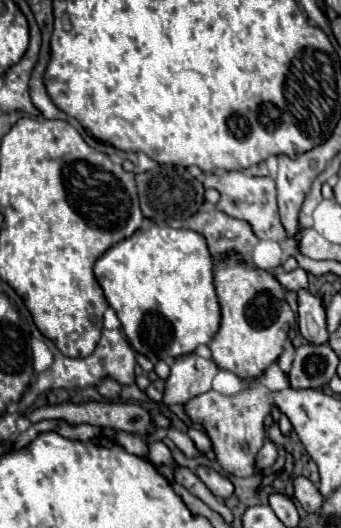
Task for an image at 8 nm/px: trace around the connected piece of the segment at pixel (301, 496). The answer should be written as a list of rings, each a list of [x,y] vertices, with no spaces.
[[[296,476],[292,480],[294,486],[294,498],[300,502],[300,506],[306,512],[318,512],[322,506],[322,496],[318,492],[318,488],[306,478],[306,476]]]

